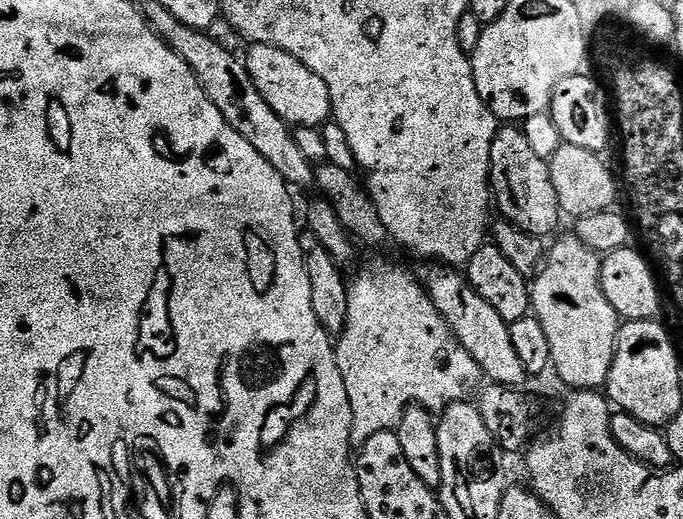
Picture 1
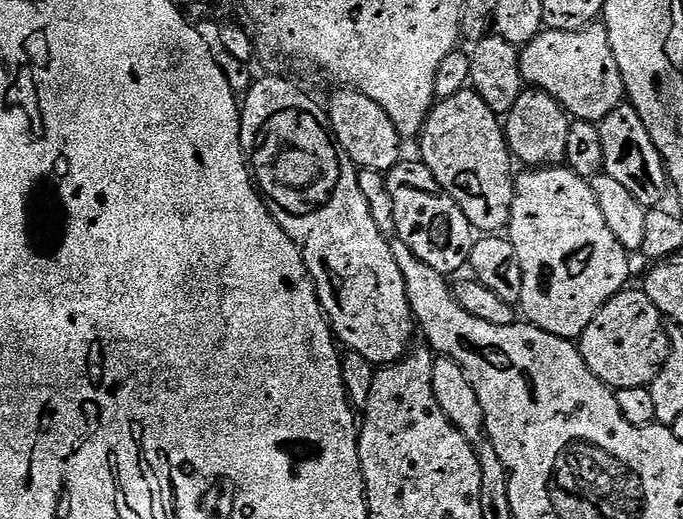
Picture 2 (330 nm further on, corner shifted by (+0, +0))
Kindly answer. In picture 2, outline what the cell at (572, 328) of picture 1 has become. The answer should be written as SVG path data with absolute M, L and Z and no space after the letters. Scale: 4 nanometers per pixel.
M536 166L531 170L524 170L521 176L519 173L515 177L515 182L516 197L512 203L512 218L508 221L506 236L512 241L514 250L518 254L518 266L522 270L522 298L518 305L519 311L527 323L535 324L536 327L563 340L575 341L584 333L586 326L590 326L590 322L594 322L594 314L598 314L598 310L602 310L602 306L606 306L606 302L610 302L610 298L625 291L627 284L624 283L628 280L630 253L621 246L618 238L614 238L614 234L610 234L610 226L606 226L606 218L602 218L602 206L598 206L598 198L594 198L592 185L585 177L574 174L566 166Z

